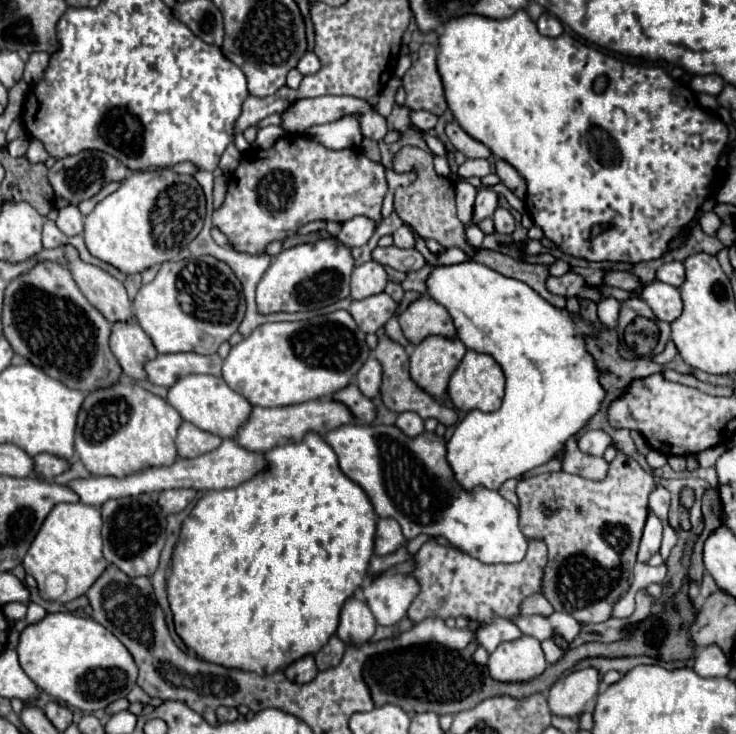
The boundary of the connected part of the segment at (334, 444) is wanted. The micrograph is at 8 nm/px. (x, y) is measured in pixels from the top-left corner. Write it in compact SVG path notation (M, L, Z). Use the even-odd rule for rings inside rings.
M342 425L324 437L332 451L338 457L342 473L356 481L368 495L378 517L392 517L400 523L406 539L414 539L420 533L446 537L452 545L460 547L468 555L476 557L482 563L520 563L526 557L528 541L518 529L518 511L506 501L498 491L484 487L474 489L474 493L464 491L456 481L454 473L448 467L444 455L444 441L434 433L422 433L416 439L406 437L394 425Z

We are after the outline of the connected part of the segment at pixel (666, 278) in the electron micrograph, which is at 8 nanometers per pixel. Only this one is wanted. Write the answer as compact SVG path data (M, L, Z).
M668 261L658 269L656 279L672 287L680 287L684 283L684 265L680 261Z

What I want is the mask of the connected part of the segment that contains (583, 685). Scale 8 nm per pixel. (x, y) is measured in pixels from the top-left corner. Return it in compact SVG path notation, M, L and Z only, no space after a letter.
M586 667L572 671L556 681L548 691L548 707L558 717L574 717L584 711L584 705L598 695L600 671Z

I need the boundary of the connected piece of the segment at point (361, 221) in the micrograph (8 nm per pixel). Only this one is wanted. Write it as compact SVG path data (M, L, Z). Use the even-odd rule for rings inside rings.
M354 217L354 219L346 221L346 223L342 223L342 229L336 235L336 239L342 245L348 245L348 249L352 249L352 247L364 245L372 237L374 231L376 231L376 225L370 219L366 219L366 217Z

